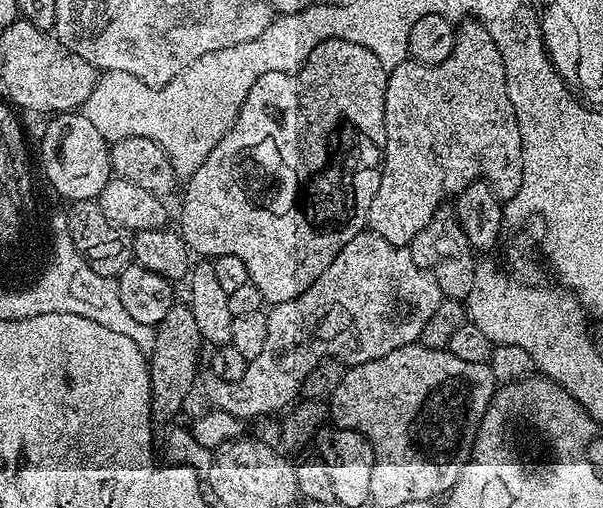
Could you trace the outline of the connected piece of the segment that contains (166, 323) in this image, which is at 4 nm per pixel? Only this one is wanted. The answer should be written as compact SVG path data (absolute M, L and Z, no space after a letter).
M175 303L160 319L154 330L156 344L148 355L150 366L150 419L155 426L166 425L174 416L182 413L182 400L188 391L196 388L198 377L198 356L204 350L200 327L196 327L189 304Z

